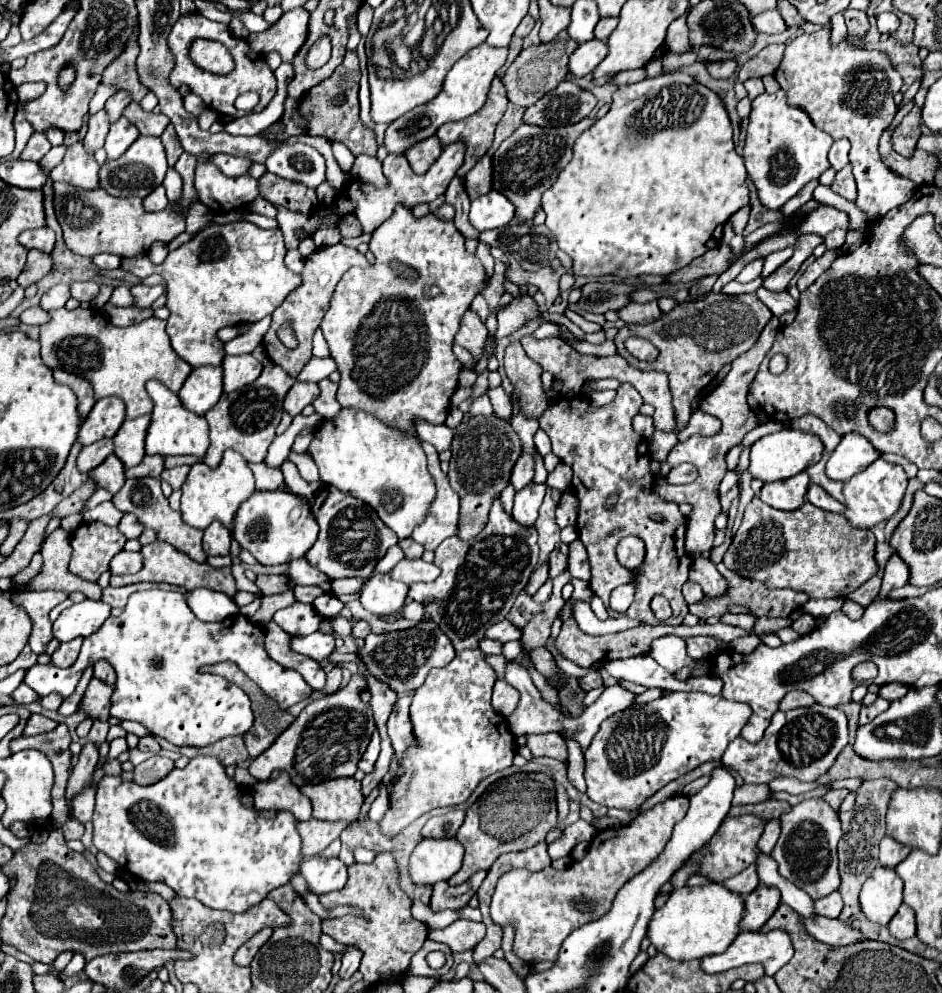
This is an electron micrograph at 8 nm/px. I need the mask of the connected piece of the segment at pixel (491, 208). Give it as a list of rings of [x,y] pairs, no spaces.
[[[490,191],[472,201],[470,223],[478,231],[490,231],[508,225],[514,219],[514,205],[498,191]]]

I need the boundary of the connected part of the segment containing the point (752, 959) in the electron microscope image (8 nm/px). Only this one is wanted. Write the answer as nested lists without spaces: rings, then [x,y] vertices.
[[[742,931],[724,953],[704,957],[700,965],[706,973],[722,973],[738,967],[736,963],[760,963],[768,975],[774,975],[792,959],[792,953],[792,941],[786,931]]]

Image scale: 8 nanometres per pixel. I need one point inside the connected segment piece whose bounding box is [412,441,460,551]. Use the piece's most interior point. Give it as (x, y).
(441, 521)

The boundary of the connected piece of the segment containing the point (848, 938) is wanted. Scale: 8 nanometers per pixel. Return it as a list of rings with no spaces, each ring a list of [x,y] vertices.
[[[816,915],[816,921],[808,921],[808,917],[800,917],[800,921],[804,925],[804,931],[820,943],[850,945],[850,943],[856,943],[856,941],[864,939],[860,933],[856,933],[856,929],[844,925],[838,919],[828,919],[828,917]]]

